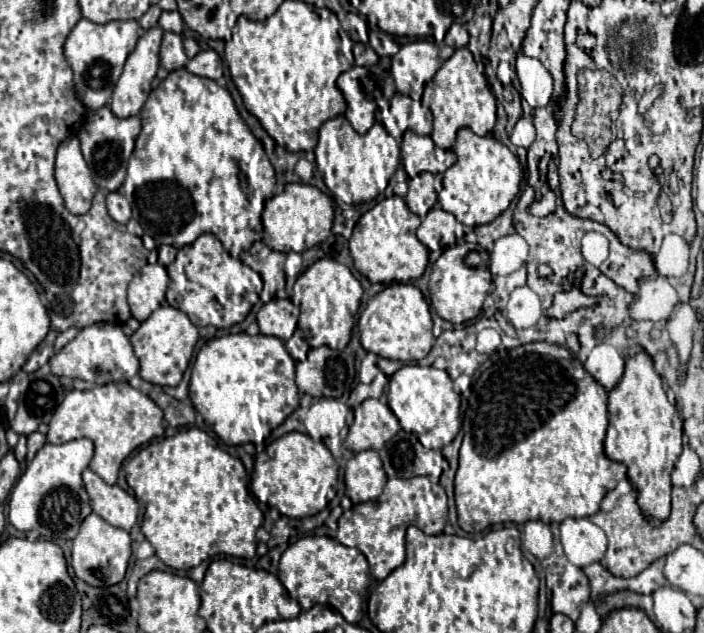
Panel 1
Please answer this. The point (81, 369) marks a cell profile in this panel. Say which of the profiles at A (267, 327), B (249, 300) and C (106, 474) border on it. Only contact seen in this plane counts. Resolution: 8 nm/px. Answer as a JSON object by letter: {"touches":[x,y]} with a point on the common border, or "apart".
{"A":"apart","B":"apart","C":{"touches":[108,383]}}

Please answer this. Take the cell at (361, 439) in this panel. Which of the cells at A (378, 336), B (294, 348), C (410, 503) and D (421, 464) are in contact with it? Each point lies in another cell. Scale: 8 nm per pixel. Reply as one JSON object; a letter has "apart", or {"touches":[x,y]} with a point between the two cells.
{"A":"apart","B":"apart","C":"apart","D":{"touches":[389,440]}}

